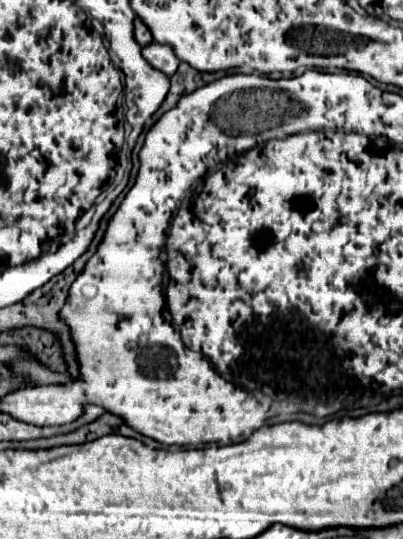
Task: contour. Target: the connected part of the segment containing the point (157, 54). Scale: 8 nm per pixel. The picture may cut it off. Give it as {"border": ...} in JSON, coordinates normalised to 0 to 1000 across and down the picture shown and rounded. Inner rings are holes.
{"border":[[[375,80],[375,83],[355,87],[355,106],[380,128],[404,132],[414,143],[424,143],[444,121],[444,109],[429,106],[429,91],[419,91],[414,83],[400,83],[400,80]]]}

